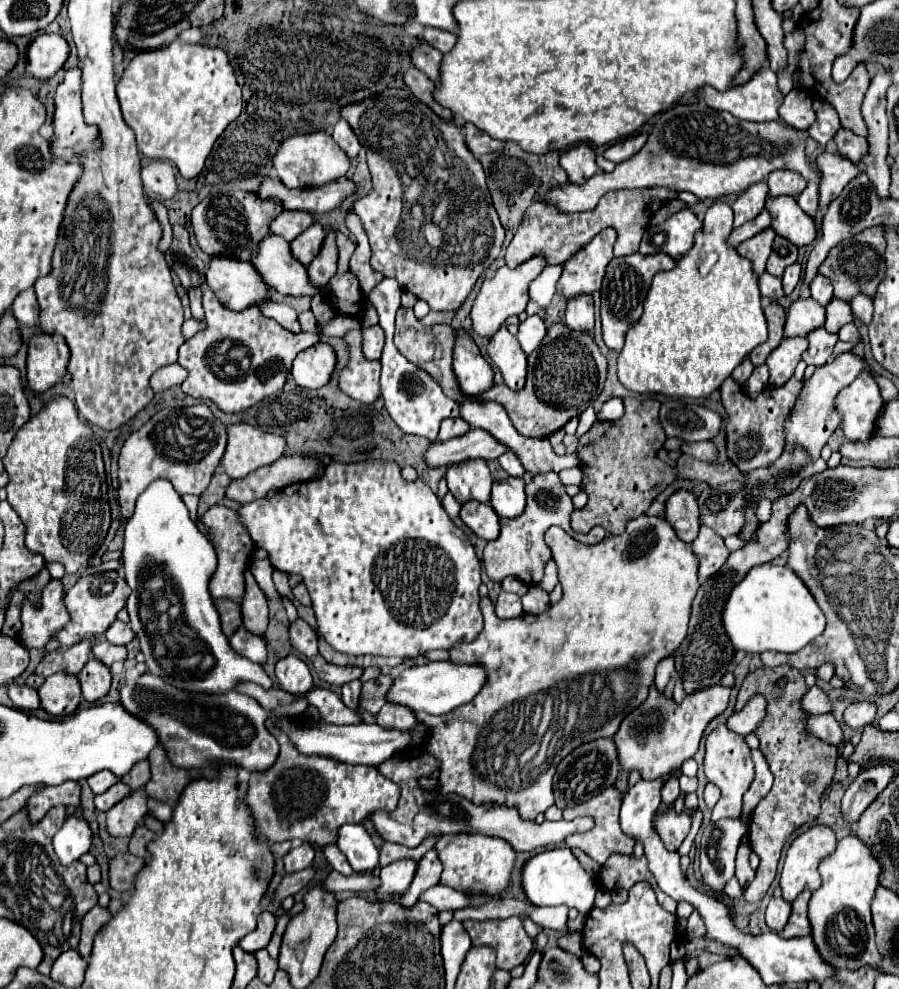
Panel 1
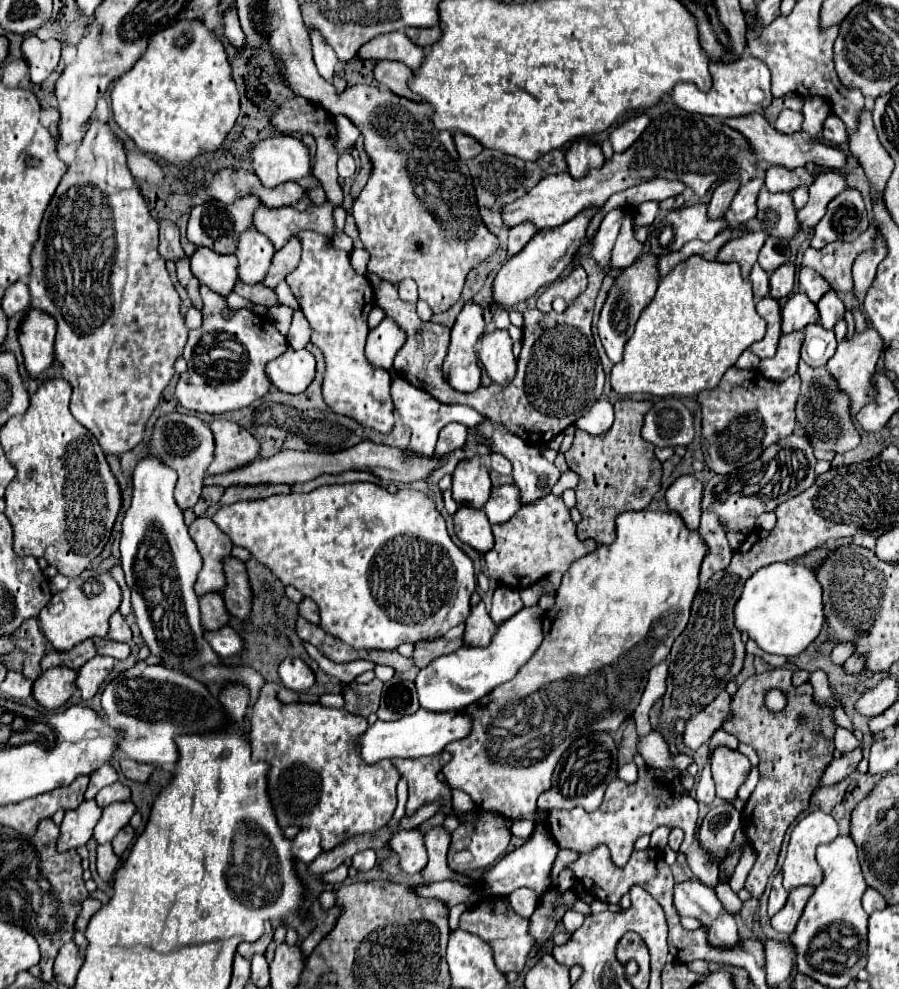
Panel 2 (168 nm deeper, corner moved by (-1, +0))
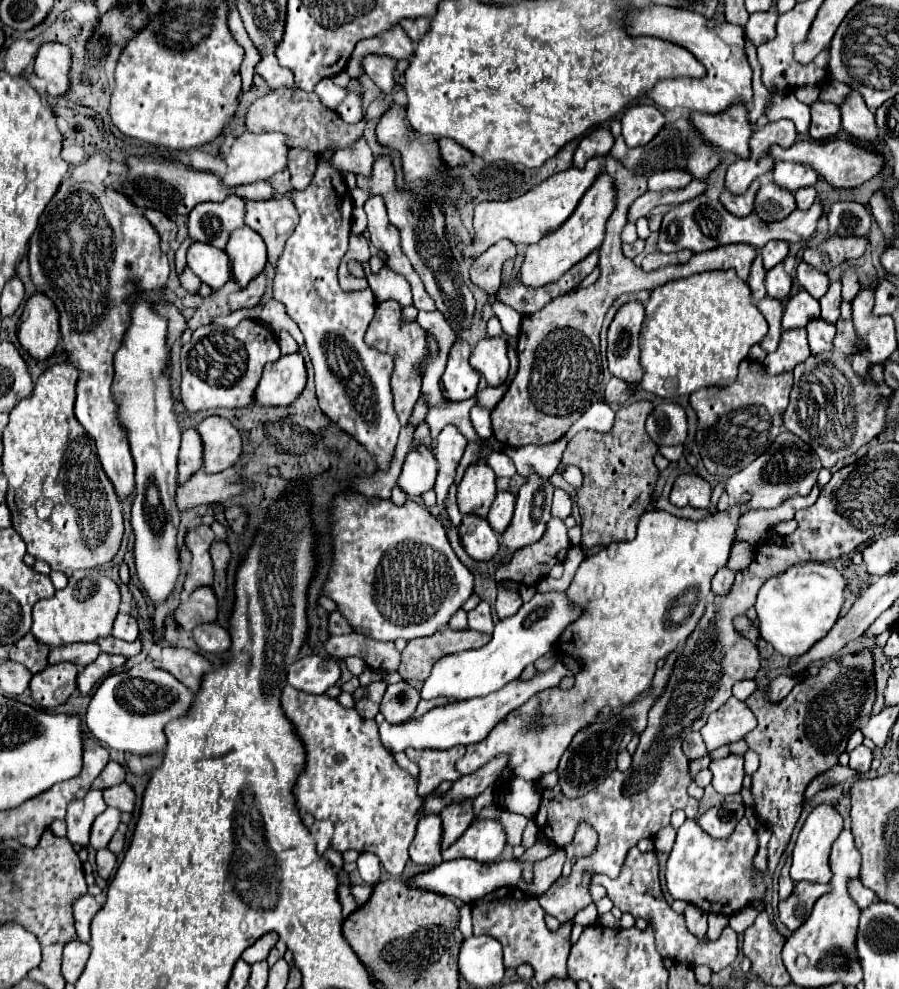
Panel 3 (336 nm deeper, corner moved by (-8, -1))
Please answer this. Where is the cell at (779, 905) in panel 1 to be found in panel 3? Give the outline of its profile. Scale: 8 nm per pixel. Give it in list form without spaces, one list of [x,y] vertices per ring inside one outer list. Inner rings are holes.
[[[790,857],[786,859],[786,863],[784,863],[784,867],[782,867],[782,873],[780,873],[780,881],[778,881],[778,887],[780,887],[780,899],[788,897],[788,893],[792,893],[792,889],[794,889],[794,881],[792,881],[788,869],[790,869]]]

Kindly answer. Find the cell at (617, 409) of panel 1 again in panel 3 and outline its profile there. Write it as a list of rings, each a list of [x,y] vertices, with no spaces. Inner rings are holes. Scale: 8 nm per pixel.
[[[598,401],[574,423],[572,433],[566,433],[566,439],[572,439],[582,429],[608,433],[612,429],[612,425],[614,425],[614,409],[610,405],[602,405],[602,401]]]

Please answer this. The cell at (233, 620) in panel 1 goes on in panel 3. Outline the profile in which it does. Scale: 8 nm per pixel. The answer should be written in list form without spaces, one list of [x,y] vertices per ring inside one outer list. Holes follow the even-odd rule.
[[[198,587],[188,601],[178,605],[176,623],[188,631],[192,631],[200,623],[216,621],[216,597],[210,587]]]

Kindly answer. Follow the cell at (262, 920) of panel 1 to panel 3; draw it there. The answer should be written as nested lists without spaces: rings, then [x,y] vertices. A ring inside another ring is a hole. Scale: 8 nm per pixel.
[[[266,933],[264,937],[260,937],[252,947],[248,947],[248,949],[242,953],[242,959],[244,959],[246,963],[250,963],[250,965],[256,963],[256,961],[264,961],[276,941],[278,941],[278,935],[276,935],[276,933]]]

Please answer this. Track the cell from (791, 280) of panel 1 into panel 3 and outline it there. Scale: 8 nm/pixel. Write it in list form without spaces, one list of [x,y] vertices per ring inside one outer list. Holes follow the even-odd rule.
[[[784,263],[772,267],[766,277],[764,277],[764,285],[770,297],[774,299],[786,299],[792,287],[792,277],[784,271]]]

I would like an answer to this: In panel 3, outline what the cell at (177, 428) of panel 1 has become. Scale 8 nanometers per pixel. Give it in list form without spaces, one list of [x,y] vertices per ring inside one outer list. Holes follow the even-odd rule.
[[[186,429],[182,433],[182,445],[178,455],[178,483],[184,483],[200,467],[202,467],[200,435],[194,429]]]

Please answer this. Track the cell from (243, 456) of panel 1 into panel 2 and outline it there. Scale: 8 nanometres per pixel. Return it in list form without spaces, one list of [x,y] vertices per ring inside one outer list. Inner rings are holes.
[[[213,420],[209,424],[215,436],[215,458],[207,474],[225,474],[251,464],[261,456],[259,440],[243,426],[229,420]]]

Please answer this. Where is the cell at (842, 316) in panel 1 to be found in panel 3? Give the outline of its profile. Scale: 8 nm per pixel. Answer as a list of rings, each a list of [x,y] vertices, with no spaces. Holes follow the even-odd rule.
[[[832,283],[828,293],[820,299],[820,317],[828,323],[836,323],[836,319],[840,317],[840,303],[842,303],[842,295],[840,295],[840,283]]]

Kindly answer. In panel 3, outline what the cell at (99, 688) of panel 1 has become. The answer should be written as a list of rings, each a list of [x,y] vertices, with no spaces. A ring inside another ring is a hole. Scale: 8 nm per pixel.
[[[100,653],[96,661],[92,661],[90,665],[86,665],[82,669],[82,673],[78,673],[78,689],[82,695],[90,693],[92,687],[104,679],[106,675],[110,675],[112,671],[116,671],[118,667],[122,667],[126,663],[124,657],[118,655],[108,655],[108,653]]]

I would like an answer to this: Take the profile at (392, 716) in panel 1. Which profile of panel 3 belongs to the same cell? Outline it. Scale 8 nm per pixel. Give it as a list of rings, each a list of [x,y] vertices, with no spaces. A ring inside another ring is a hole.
[[[400,681],[396,685],[388,685],[384,699],[380,703],[380,711],[388,723],[398,725],[404,723],[414,713],[418,701],[420,701],[418,691],[410,683]]]

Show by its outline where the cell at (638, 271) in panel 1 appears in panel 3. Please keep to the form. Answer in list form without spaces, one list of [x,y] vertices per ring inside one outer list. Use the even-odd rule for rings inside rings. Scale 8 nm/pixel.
[[[638,301],[624,303],[608,329],[608,369],[614,377],[638,385],[644,369],[640,365],[638,335],[644,321],[644,307]]]

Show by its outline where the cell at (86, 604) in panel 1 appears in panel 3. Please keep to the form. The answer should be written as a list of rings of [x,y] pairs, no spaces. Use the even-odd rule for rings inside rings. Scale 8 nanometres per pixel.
[[[96,569],[76,571],[68,585],[56,591],[54,597],[42,599],[32,609],[32,635],[38,643],[48,647],[58,647],[66,643],[80,643],[80,641],[96,641],[112,633],[112,623],[118,615],[120,605],[120,589],[118,585],[98,573]]]

